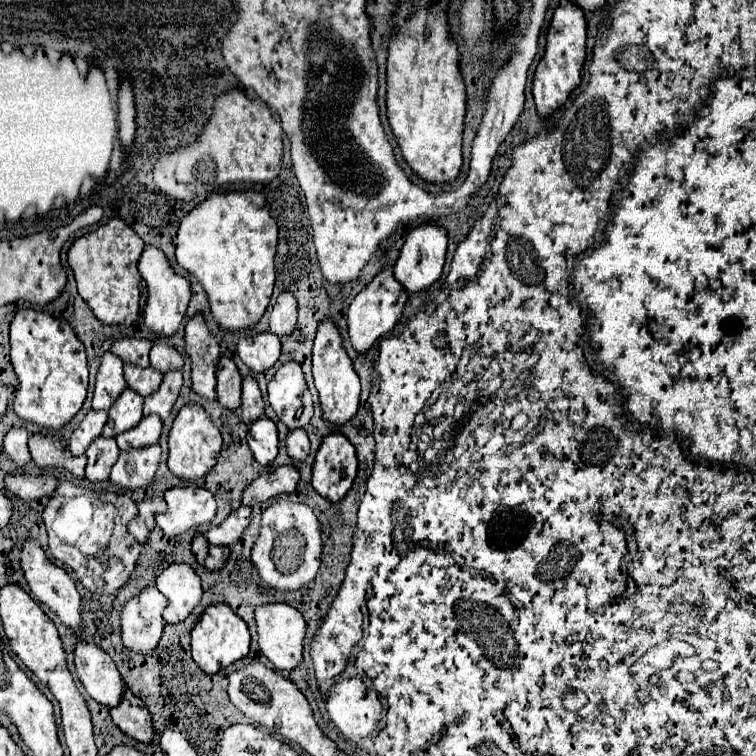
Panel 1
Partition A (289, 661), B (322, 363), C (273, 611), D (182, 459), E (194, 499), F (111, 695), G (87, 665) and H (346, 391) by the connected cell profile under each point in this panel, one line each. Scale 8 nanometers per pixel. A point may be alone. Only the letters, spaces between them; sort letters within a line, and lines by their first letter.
A C
B H
D
E
F G

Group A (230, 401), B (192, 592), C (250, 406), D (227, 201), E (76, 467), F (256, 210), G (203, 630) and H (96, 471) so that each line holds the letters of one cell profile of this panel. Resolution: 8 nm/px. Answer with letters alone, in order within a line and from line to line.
A
B
C
D F
E
G
H

